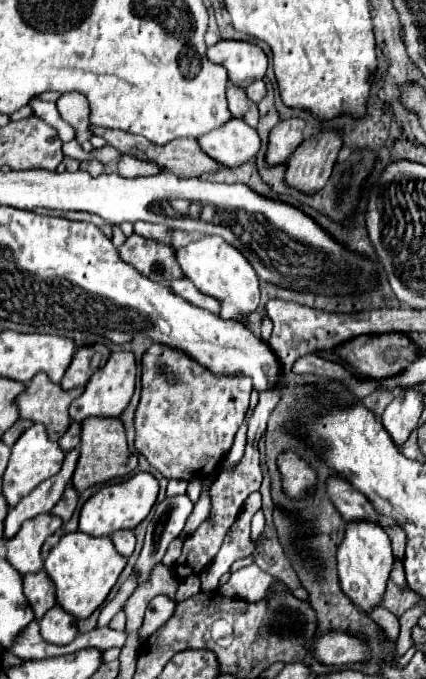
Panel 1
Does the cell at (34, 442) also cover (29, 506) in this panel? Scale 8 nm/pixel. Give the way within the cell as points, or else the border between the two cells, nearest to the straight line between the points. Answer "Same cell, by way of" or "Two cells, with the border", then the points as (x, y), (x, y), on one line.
Two cells, with the border (10, 508), (16, 507), (17, 502), (21, 498), (28, 496), (37, 486), (40, 486), (41, 482), (57, 474), (62, 468), (66, 453)

